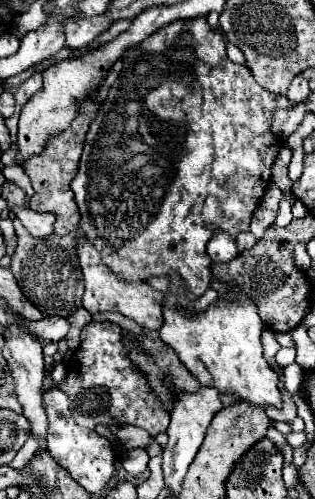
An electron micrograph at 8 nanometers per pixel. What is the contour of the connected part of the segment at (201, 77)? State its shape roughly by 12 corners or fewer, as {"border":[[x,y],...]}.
{"border":[[206,17],[122,61],[70,183],[118,279],[210,287],[282,147]]}

